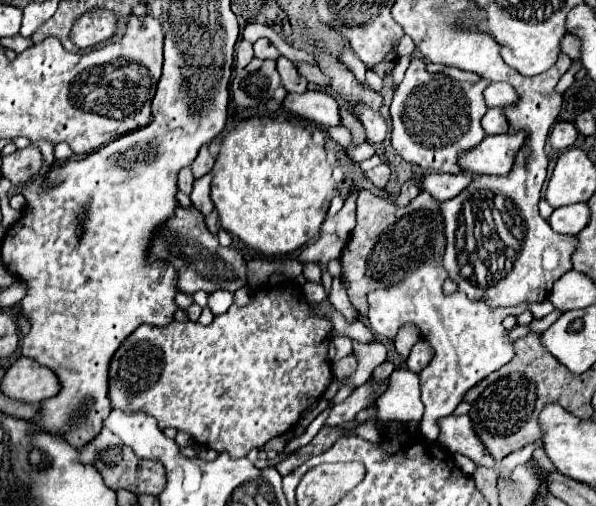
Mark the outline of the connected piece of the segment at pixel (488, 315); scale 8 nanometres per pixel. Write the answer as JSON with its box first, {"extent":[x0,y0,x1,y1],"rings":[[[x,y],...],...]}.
{"extent":[368,261,528,439],"rings":[[[422,261],[418,267],[410,269],[400,283],[392,285],[388,289],[376,289],[376,291],[368,293],[368,321],[370,321],[370,329],[374,333],[378,333],[380,337],[386,337],[386,339],[394,339],[398,329],[404,323],[414,323],[422,331],[422,337],[434,347],[434,357],[432,357],[430,365],[418,375],[421,400],[426,407],[422,423],[420,423],[420,433],[426,435],[428,439],[434,439],[434,419],[452,415],[470,387],[474,387],[478,381],[482,381],[484,377],[488,377],[490,373],[494,373],[498,367],[506,365],[512,359],[514,349],[512,349],[512,343],[506,341],[508,331],[502,327],[502,319],[507,315],[518,315],[526,311],[528,306],[528,303],[522,303],[516,307],[490,309],[483,301],[470,301],[464,293],[446,295],[442,291],[444,279],[446,279],[444,267],[430,263],[430,261]]]}

